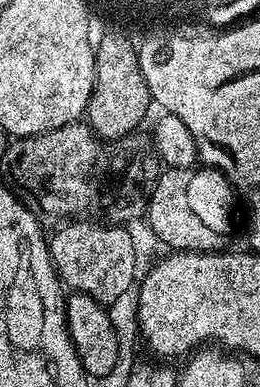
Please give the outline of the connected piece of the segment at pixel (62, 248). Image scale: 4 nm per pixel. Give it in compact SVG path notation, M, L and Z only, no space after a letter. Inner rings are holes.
M86 217L67 221L49 239L51 264L55 273L72 292L80 291L104 305L112 305L137 283L135 275L135 239L128 228ZM68 283L68 284L67 284Z

